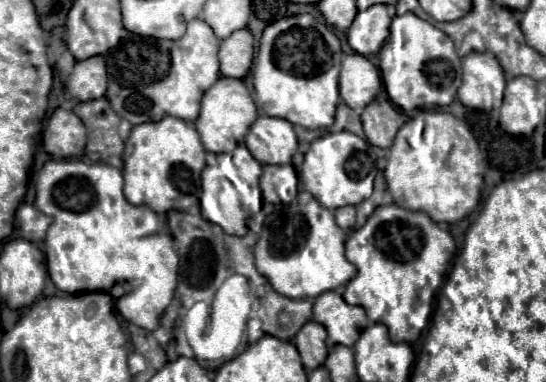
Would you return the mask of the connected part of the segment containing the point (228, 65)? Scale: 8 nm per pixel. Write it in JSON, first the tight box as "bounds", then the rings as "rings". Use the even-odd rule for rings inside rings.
{"bounds":[220,29,254,79],"rings":[[[248,29],[234,31],[228,39],[220,43],[220,73],[224,77],[238,77],[242,79],[254,59],[254,39]]]}

